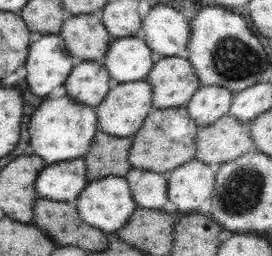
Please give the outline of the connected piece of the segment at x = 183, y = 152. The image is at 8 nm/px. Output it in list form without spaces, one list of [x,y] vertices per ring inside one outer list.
[[[185,107],[152,109],[132,135],[127,161],[132,169],[168,174],[179,164],[192,160],[195,155],[193,140],[198,126],[188,117]]]

